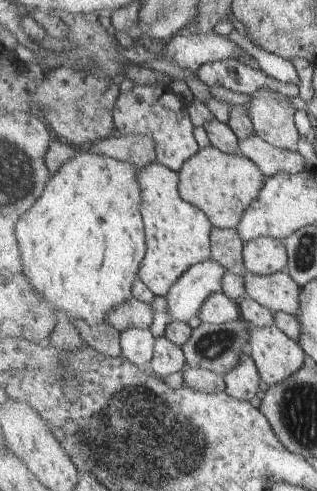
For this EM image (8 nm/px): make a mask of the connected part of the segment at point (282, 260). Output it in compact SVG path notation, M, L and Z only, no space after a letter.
M256 238L245 243L243 258L249 272L270 275L289 267L287 245L278 238Z

